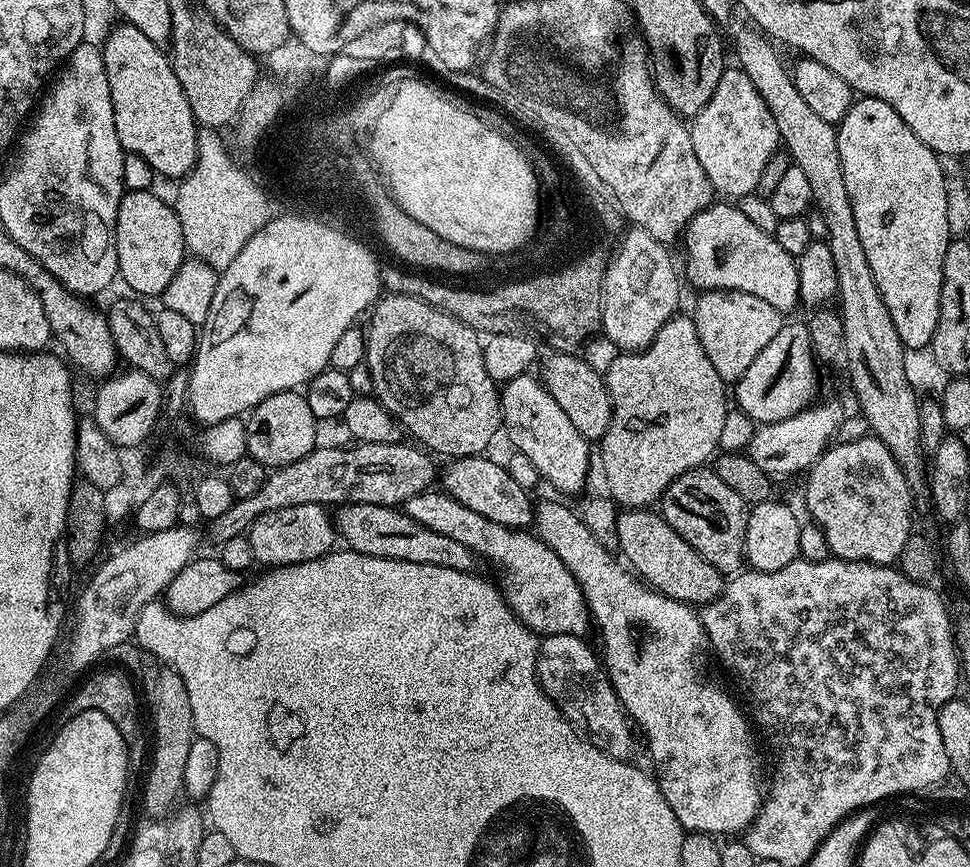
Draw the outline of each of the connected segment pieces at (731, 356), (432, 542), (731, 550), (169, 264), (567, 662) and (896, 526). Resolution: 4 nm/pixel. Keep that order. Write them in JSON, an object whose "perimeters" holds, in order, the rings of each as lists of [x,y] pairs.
{"perimeters":[[[[717,290],[700,292],[697,297],[694,319],[706,358],[710,358],[714,370],[718,370],[726,382],[740,380],[750,362],[754,362],[758,353],[770,343],[770,338],[778,334],[782,327],[782,313],[774,310],[770,302],[762,302],[762,298],[754,298],[754,294],[745,292]]],[[[341,504],[335,509],[334,523],[336,535],[344,540],[351,551],[366,554],[374,558],[390,558],[402,562],[418,562],[422,566],[442,566],[445,571],[458,570],[468,574],[478,564],[478,558],[462,542],[454,542],[454,538],[446,538],[446,534],[438,534],[438,530],[430,530],[430,526],[422,526],[422,522],[414,522],[399,507],[370,504]]],[[[708,466],[692,468],[677,480],[672,480],[658,501],[658,511],[664,520],[710,562],[719,572],[735,574],[745,563],[746,526],[749,505],[745,504],[722,478]]],[[[125,191],[118,206],[118,218],[116,219],[116,249],[118,250],[119,279],[125,280],[133,288],[135,295],[140,298],[154,296],[160,298],[171,279],[174,278],[179,268],[186,259],[186,249],[182,238],[182,226],[176,217],[175,207],[168,204],[160,196],[155,196],[155,191],[129,192]]],[[[554,634],[543,637],[540,649],[536,652],[536,678],[540,682],[540,689],[552,699],[556,709],[574,725],[581,736],[587,738],[596,748],[613,756],[614,759],[627,761],[628,755],[632,752],[633,729],[630,727],[624,707],[616,696],[614,686],[608,680],[608,674],[604,670],[597,649],[593,645],[591,648],[586,641],[587,639],[572,634]]],[[[865,434],[861,440],[833,443],[807,473],[804,504],[811,523],[826,534],[829,553],[838,560],[895,565],[906,540],[914,533],[914,501],[894,454],[881,440]]]]}

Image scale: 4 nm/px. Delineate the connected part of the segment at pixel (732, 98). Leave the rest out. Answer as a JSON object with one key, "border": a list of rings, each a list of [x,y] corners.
{"border":[[[736,66],[725,67],[714,94],[710,94],[710,102],[702,106],[690,127],[694,154],[698,154],[698,162],[702,162],[706,178],[710,178],[713,193],[721,192],[724,198],[753,195],[766,162],[781,147],[778,126],[770,110],[766,110],[762,94],[754,90],[754,82]]]}

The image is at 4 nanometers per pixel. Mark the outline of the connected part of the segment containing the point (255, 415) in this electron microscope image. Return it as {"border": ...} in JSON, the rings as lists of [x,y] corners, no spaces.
{"border":[[[300,390],[267,396],[257,408],[247,413],[246,423],[247,455],[262,462],[269,470],[297,462],[298,459],[310,454],[318,444],[316,440],[318,422],[314,414],[310,414],[310,406],[306,402],[304,392]]]}

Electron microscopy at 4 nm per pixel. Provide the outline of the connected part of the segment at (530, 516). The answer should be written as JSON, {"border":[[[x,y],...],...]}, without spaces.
{"border":[[[481,454],[453,459],[448,469],[443,469],[443,491],[453,496],[466,510],[474,510],[474,514],[482,514],[482,518],[490,518],[490,522],[498,522],[507,528],[527,529],[534,520],[534,500],[531,500],[529,489],[518,486],[514,478],[510,478],[505,465],[499,460],[487,460]]]}

